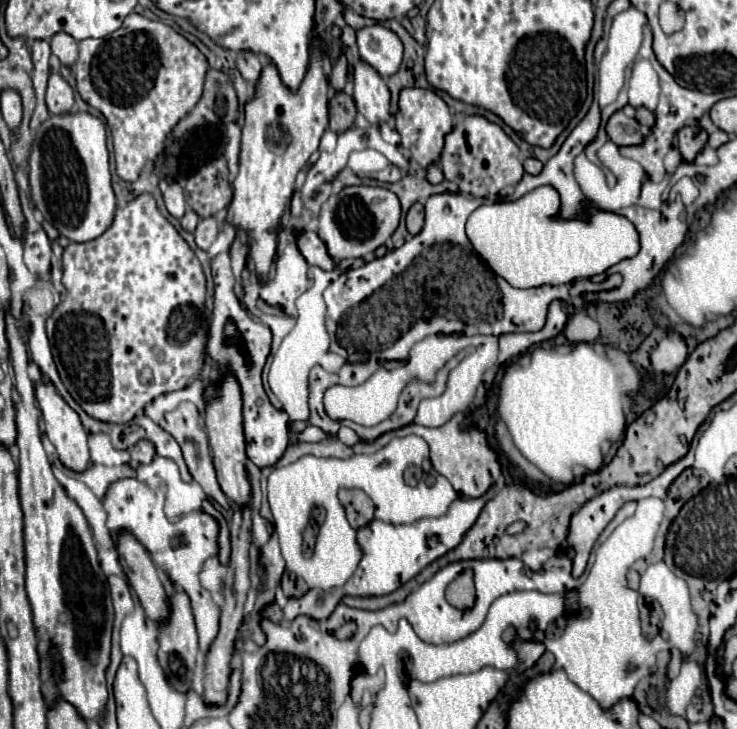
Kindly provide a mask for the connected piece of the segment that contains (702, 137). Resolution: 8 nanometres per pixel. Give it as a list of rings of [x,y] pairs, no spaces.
[[[683,127],[677,133],[677,141],[679,141],[679,151],[681,151],[683,159],[687,163],[693,163],[695,157],[699,155],[699,151],[707,143],[707,133],[701,127]]]

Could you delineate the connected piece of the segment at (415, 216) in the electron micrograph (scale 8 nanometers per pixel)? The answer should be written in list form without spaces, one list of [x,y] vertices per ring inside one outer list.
[[[415,203],[407,213],[407,231],[411,235],[417,235],[423,229],[425,223],[425,207],[421,203]]]

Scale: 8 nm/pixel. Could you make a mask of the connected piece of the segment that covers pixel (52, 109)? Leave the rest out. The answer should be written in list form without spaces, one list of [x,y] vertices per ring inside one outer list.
[[[51,73],[49,77],[47,109],[51,115],[65,115],[73,109],[73,91],[59,73]]]

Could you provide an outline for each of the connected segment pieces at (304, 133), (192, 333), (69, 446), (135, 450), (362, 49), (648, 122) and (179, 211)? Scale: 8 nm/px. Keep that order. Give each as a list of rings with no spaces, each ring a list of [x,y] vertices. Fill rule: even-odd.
[[[315,47],[309,71],[299,91],[289,91],[277,69],[267,65],[261,73],[255,99],[245,105],[245,125],[241,141],[239,173],[233,181],[233,201],[227,223],[247,235],[247,257],[255,265],[257,277],[269,277],[277,253],[279,225],[295,189],[297,173],[319,149],[319,141],[329,127],[329,81],[321,69],[323,55]]]
[[[149,193],[133,199],[125,209],[117,209],[113,225],[99,237],[87,243],[69,243],[63,251],[63,285],[65,299],[57,305],[57,309],[47,319],[47,337],[53,349],[55,365],[61,375],[63,385],[71,393],[71,397],[81,405],[81,409],[97,421],[103,423],[129,423],[135,415],[139,415],[151,399],[159,395],[173,393],[185,389],[195,375],[199,375],[203,365],[203,351],[207,341],[207,309],[205,309],[205,275],[201,271],[201,263],[195,253],[189,249],[185,239],[175,231],[175,227],[159,213],[155,199]]]
[[[41,381],[35,387],[35,397],[45,421],[45,435],[49,437],[49,441],[55,445],[59,461],[73,471],[85,471],[91,465],[91,453],[89,453],[89,445],[87,445],[87,437],[89,433],[83,429],[79,415],[61,399],[61,395],[55,391],[55,387],[47,381]]]
[[[139,441],[135,447],[131,447],[131,461],[137,463],[151,463],[155,457],[155,447],[149,441]]]
[[[381,25],[363,27],[357,31],[357,47],[361,59],[371,65],[381,77],[387,79],[399,71],[403,59],[403,45],[393,31]],[[371,41],[377,41],[377,49],[371,47]]]
[[[639,107],[639,109],[637,109],[635,119],[641,123],[643,129],[651,129],[651,127],[655,125],[655,115],[653,115],[649,109],[645,109],[645,107]]]
[[[171,183],[167,187],[167,191],[163,193],[163,199],[165,199],[165,207],[167,211],[175,217],[175,219],[181,219],[185,215],[185,197],[183,197],[183,189],[179,183]]]

